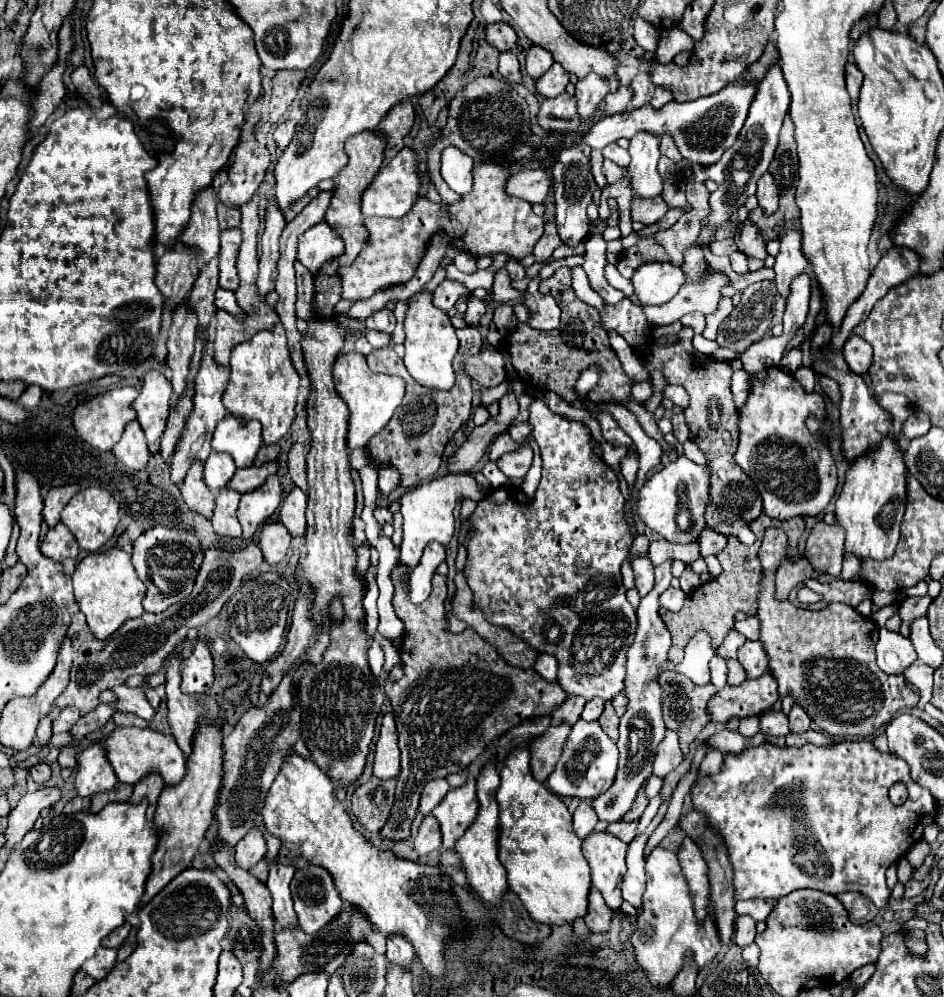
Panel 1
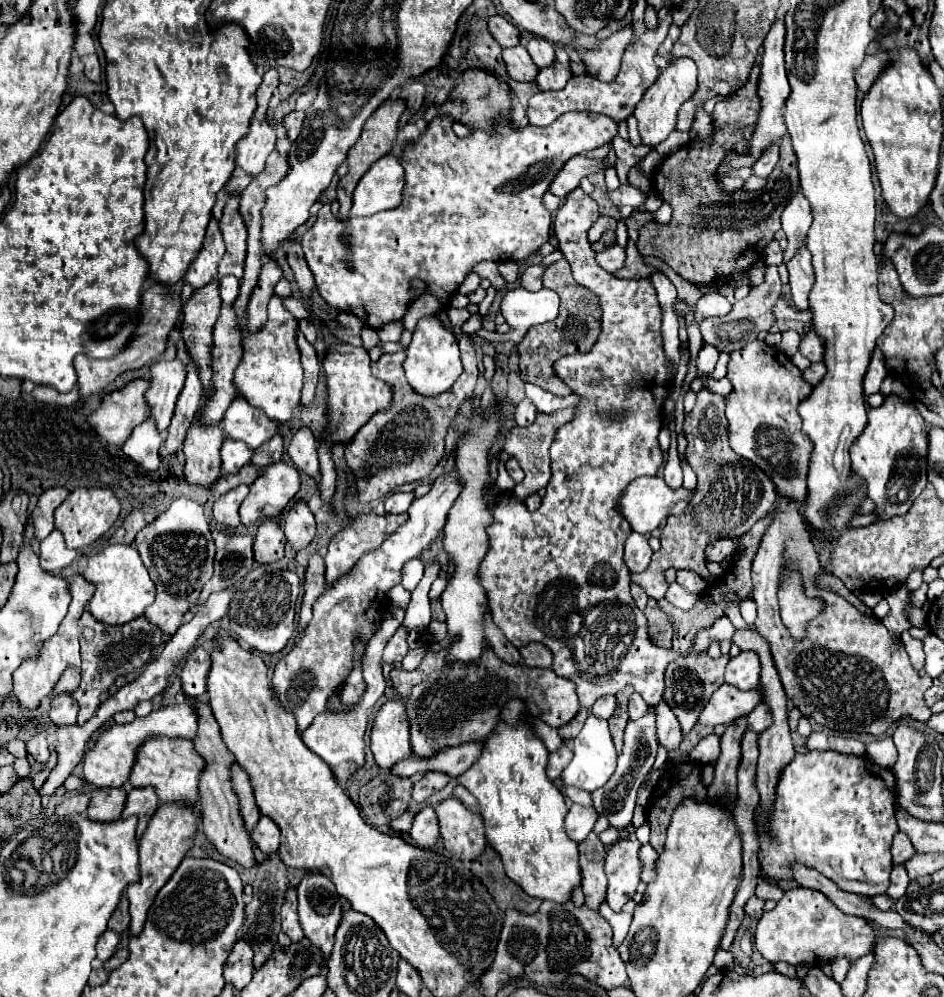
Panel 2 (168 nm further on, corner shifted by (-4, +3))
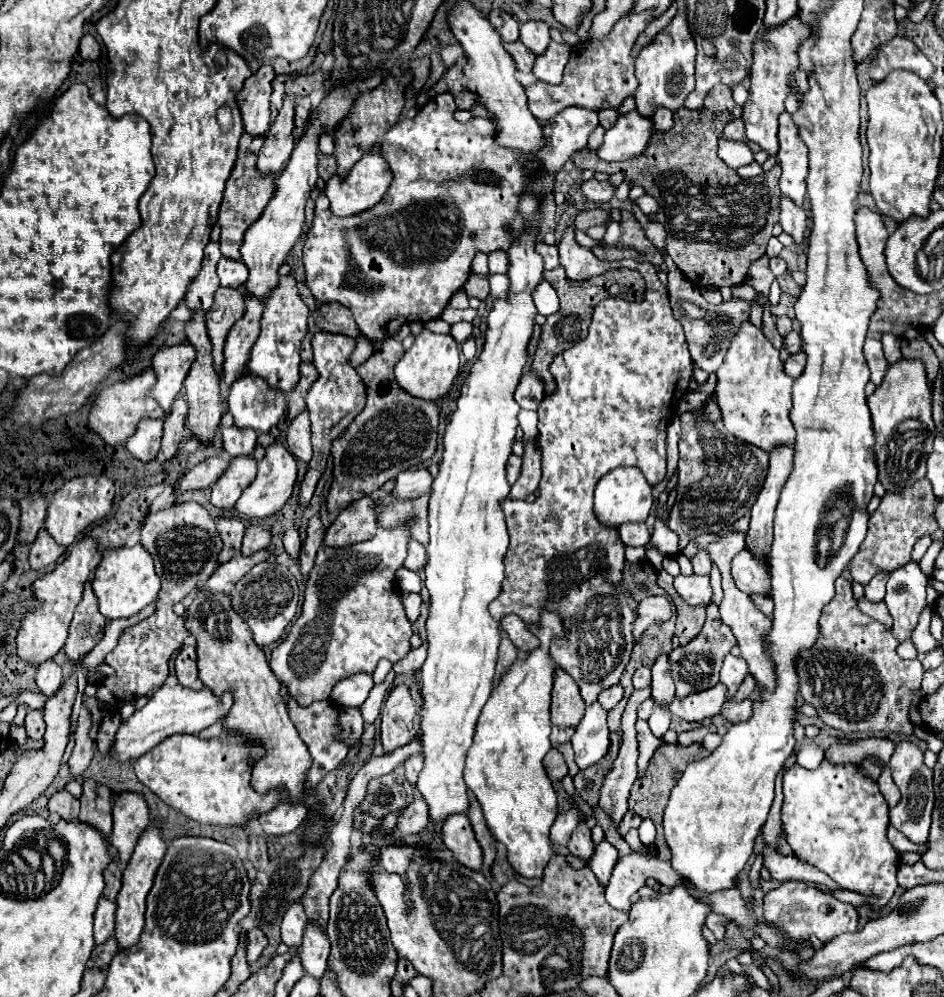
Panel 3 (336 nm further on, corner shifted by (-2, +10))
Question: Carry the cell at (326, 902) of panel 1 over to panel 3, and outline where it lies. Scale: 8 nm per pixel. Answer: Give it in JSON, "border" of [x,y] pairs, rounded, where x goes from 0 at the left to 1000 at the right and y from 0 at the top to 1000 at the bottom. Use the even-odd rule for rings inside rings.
{"border":[[[325,927],[317,957],[319,957],[321,971],[327,979],[338,983],[344,977],[346,961],[349,961],[349,949],[351,947],[349,947],[346,937],[340,931],[336,931],[334,927]]]}

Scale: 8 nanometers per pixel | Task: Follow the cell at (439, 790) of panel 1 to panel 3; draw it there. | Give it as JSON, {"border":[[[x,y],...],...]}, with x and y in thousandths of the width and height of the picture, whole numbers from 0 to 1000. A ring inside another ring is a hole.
{"border":[[[433,758],[427,768],[429,768],[429,778],[431,778],[431,782],[433,782],[435,786],[440,786],[440,784],[442,784],[442,778],[444,778],[444,774],[446,774],[446,770],[448,770],[448,758]]]}

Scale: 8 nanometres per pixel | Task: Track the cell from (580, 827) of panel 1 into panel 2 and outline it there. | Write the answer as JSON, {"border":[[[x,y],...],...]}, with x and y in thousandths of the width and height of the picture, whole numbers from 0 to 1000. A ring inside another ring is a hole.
{"border":[[[607,807],[599,819],[601,838],[607,844],[618,844],[626,836],[632,819],[635,819],[635,815],[630,813],[628,807],[622,807],[622,809],[620,807]]]}

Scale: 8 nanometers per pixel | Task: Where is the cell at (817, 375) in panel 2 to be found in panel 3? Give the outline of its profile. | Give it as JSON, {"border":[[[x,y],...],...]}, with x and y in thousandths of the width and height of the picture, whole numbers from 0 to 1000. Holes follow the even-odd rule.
{"border":[[[844,353],[844,355],[836,357],[834,363],[832,363],[832,375],[838,377],[838,379],[849,377],[849,373],[853,371],[853,363],[855,363],[853,361],[853,353]]]}

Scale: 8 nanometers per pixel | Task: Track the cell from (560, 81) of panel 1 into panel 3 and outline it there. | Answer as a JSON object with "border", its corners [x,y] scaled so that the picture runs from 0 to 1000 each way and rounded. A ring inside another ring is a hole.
{"border":[[[584,42],[582,48],[579,48],[573,56],[569,56],[567,66],[565,66],[565,74],[567,74],[573,82],[594,84],[596,68],[599,68],[603,56],[605,56],[605,46]]]}

